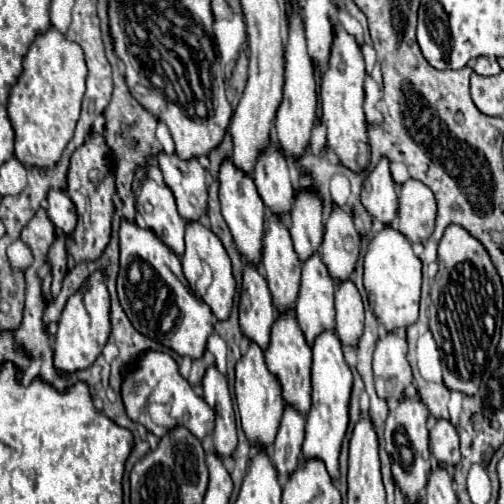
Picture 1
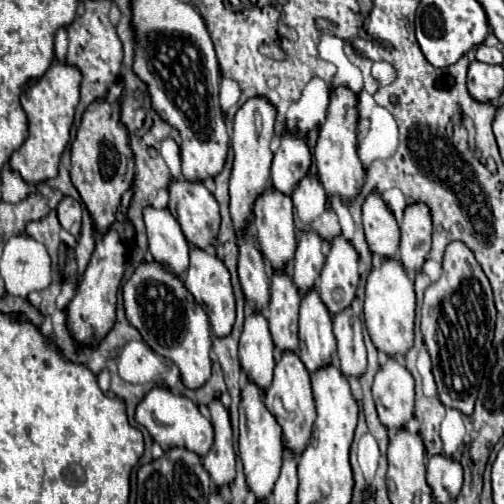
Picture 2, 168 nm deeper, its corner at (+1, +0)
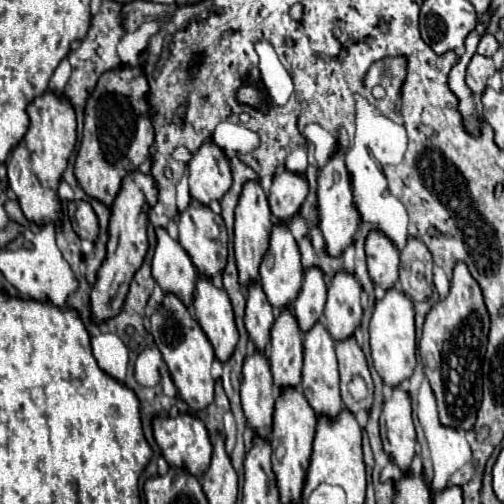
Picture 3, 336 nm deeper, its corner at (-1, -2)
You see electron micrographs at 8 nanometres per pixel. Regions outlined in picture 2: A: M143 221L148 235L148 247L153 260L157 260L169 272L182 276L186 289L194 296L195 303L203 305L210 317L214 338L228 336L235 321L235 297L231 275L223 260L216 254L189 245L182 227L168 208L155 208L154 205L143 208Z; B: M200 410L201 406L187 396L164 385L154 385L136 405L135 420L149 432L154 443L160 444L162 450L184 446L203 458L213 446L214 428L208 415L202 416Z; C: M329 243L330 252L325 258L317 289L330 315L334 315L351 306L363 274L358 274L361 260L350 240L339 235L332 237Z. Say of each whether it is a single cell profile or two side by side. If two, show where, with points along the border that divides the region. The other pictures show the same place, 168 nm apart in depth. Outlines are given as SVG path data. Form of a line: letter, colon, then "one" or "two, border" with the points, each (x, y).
A: two, border (190, 246), (188, 249), (188, 265), (183, 276)
B: one
C: one

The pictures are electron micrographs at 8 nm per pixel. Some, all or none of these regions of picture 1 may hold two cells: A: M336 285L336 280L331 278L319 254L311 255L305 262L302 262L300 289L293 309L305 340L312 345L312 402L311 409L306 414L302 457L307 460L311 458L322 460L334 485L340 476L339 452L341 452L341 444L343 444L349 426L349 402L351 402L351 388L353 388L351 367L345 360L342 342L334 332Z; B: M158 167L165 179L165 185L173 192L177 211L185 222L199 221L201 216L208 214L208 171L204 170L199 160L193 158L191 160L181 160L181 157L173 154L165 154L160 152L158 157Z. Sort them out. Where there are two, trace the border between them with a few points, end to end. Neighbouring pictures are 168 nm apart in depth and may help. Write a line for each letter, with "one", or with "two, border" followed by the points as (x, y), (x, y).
A: two, border (333, 329), (327, 328), (320, 332), (313, 339), (312, 344)
B: one

